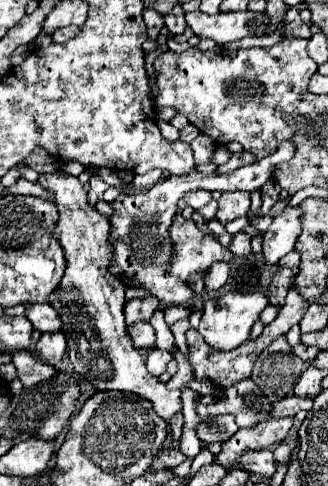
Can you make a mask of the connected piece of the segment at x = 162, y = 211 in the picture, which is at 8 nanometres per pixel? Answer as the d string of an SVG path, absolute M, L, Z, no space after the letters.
M283 141L273 155L269 155L261 161L255 161L251 165L239 167L239 169L235 169L233 173L227 173L227 175L217 175L217 173L211 173L211 175L191 173L191 175L179 175L179 177L171 175L165 181L155 183L147 191L137 191L137 193L131 193L131 195L119 195L113 201L115 211L109 217L111 225L113 225L111 243L115 245L109 271L117 277L127 275L133 283L149 289L153 293L153 297L157 297L163 303L173 303L173 305L191 303L195 299L195 291L187 283L179 281L177 277L171 277L165 271L169 267L169 259L171 259L171 247L167 247L167 243L169 243L167 229L173 221L173 215L179 209L177 207L179 199L187 191L193 191L193 189L207 189L207 191L235 191L235 189L255 191L255 189L261 189L271 179L275 165L289 161L293 157L293 153L295 153L295 145L291 141Z

